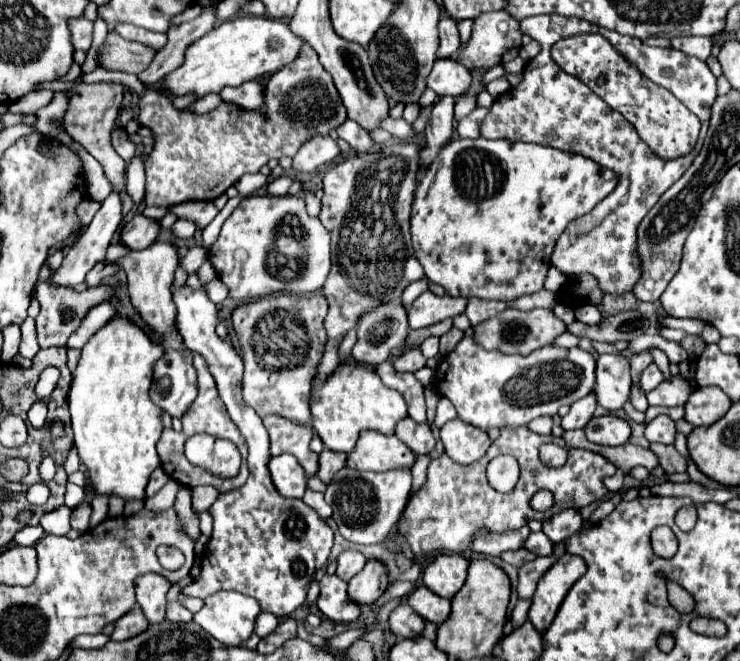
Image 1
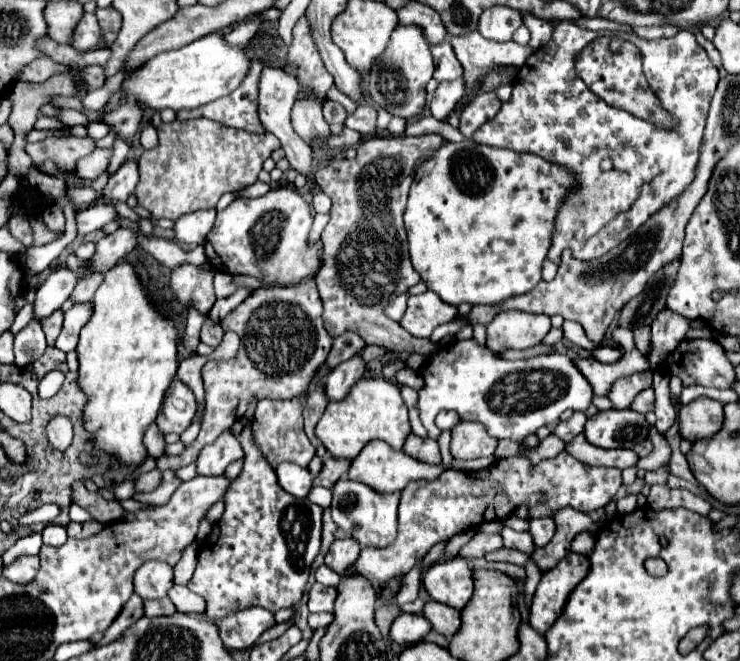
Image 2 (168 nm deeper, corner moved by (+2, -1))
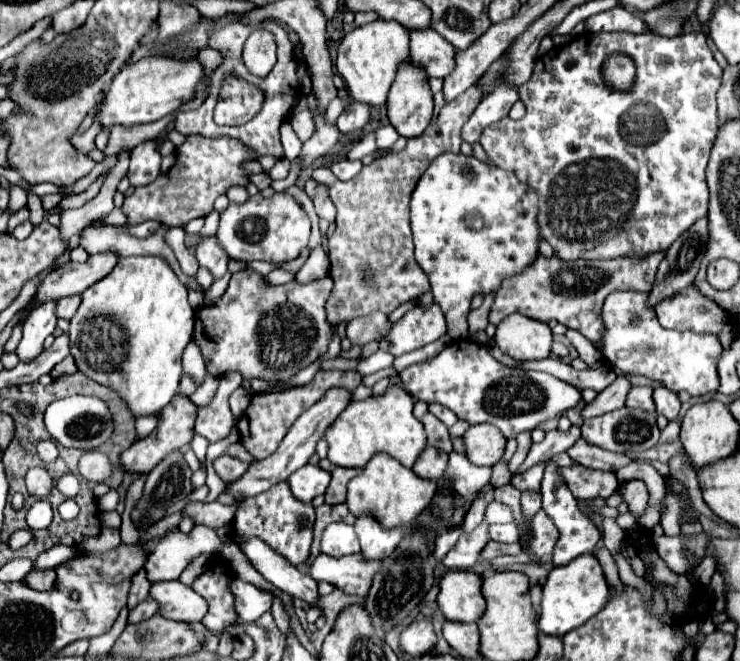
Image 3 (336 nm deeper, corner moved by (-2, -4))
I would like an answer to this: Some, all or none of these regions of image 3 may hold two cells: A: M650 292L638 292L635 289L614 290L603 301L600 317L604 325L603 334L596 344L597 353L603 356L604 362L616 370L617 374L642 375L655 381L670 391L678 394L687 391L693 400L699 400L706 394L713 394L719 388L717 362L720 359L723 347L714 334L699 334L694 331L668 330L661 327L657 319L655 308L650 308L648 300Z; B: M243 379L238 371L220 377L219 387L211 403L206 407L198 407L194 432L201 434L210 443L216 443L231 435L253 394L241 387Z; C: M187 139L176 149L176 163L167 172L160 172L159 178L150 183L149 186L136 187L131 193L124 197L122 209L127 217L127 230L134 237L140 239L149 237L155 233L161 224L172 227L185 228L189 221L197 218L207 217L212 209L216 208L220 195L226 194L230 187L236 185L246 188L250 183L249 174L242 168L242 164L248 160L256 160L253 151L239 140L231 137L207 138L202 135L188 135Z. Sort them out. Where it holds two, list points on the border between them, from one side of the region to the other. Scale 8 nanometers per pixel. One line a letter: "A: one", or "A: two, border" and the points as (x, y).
A: one
B: two, border (240, 387), (227, 400), (228, 407), (237, 418)
C: two, border (161, 223), (151, 218), (127, 226)

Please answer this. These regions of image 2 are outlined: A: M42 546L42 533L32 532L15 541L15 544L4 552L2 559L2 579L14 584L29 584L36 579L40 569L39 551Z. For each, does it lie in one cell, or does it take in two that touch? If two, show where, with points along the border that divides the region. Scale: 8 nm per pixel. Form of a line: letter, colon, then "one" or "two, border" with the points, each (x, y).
A: two, border (38, 555), (19, 555), (4, 565)

